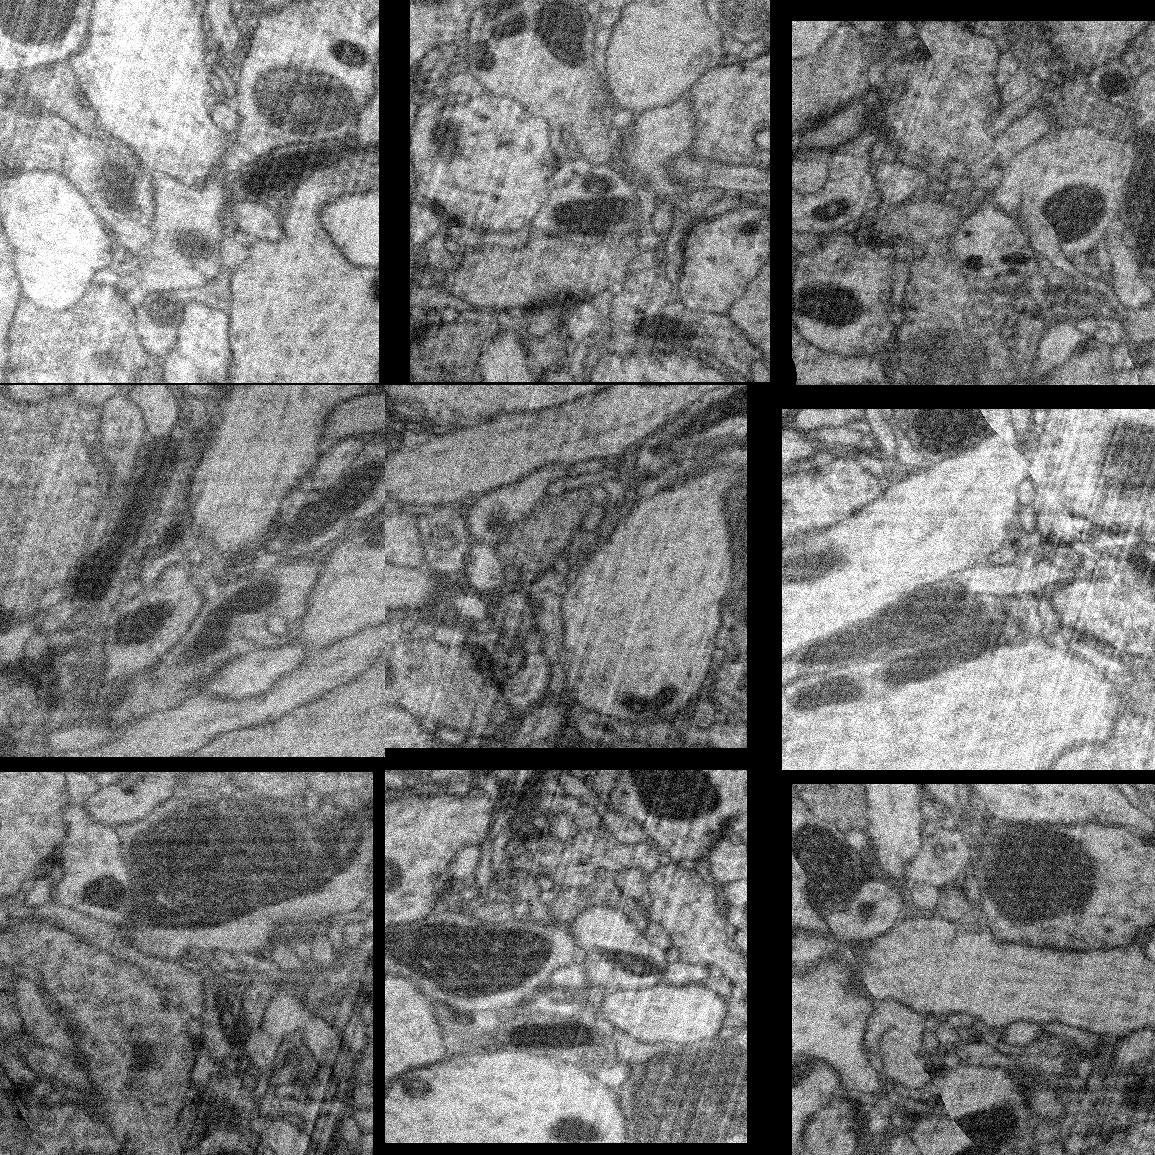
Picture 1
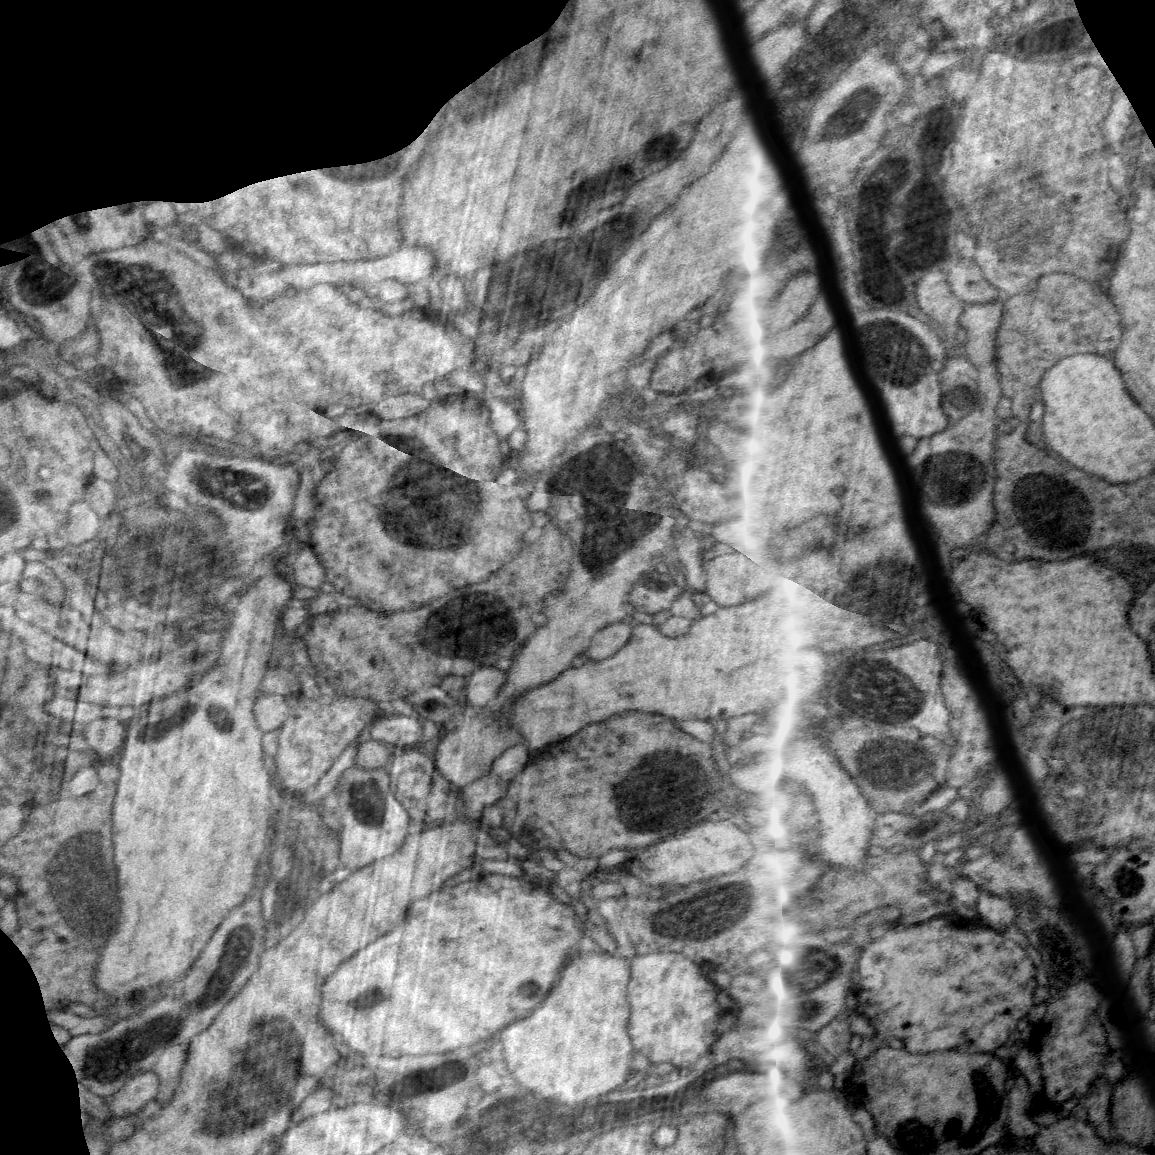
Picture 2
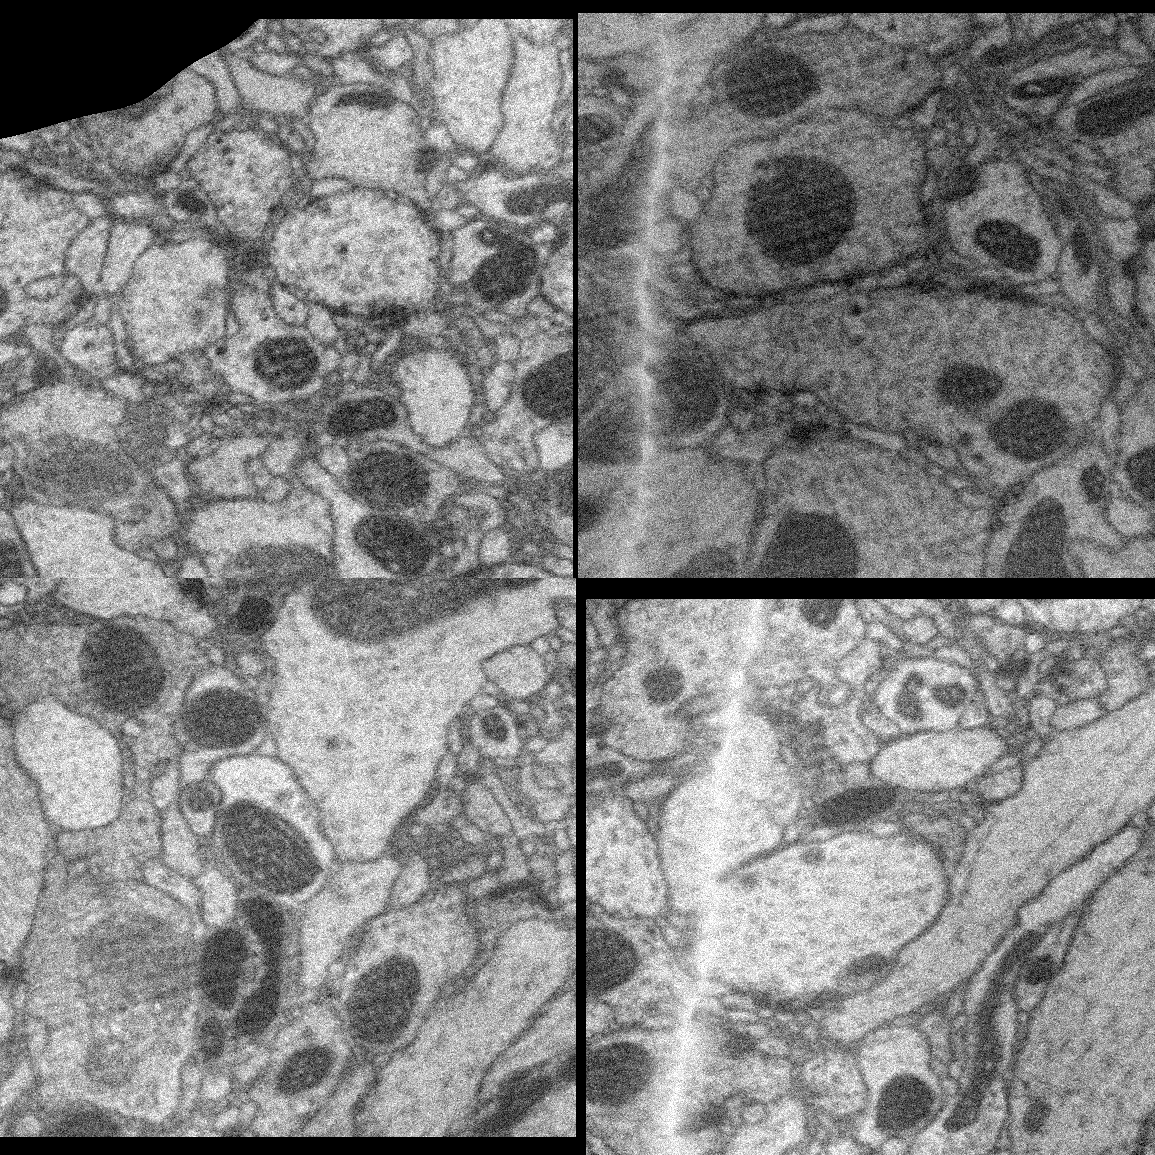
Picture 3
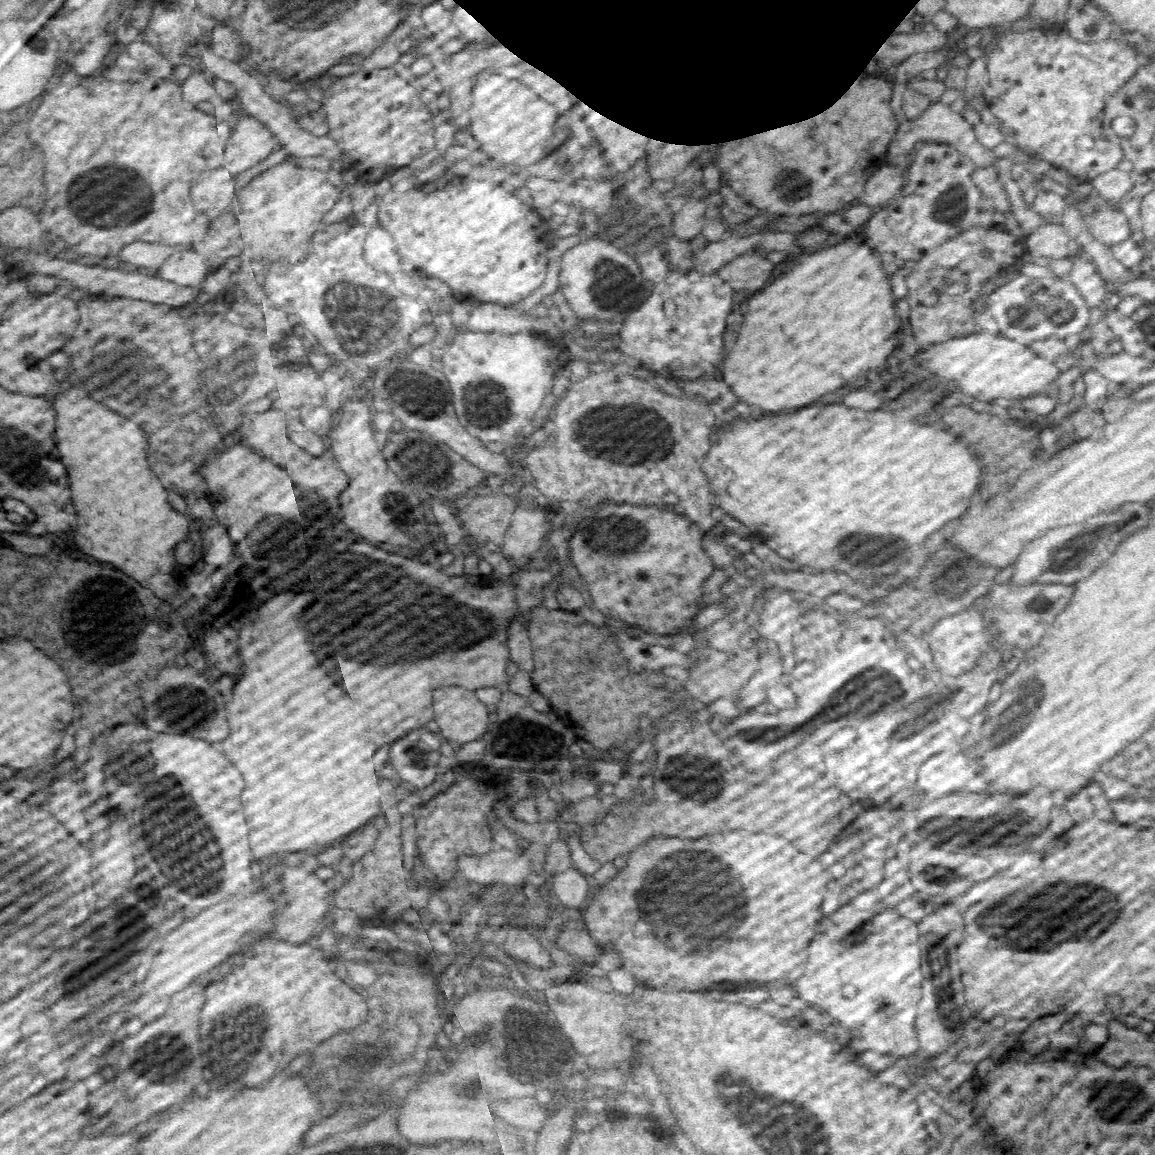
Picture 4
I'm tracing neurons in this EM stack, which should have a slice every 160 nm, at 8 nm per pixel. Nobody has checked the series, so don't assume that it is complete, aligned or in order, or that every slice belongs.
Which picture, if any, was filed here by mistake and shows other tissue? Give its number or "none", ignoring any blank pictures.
none

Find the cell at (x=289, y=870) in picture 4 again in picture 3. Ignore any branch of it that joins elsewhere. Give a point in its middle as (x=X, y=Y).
(x=416, y=879)

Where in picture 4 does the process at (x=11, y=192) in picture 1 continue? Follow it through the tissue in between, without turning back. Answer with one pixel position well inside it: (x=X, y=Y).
(x=24, y=702)

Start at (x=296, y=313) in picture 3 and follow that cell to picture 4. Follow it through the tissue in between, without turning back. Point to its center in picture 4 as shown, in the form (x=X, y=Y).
(x=380, y=251)

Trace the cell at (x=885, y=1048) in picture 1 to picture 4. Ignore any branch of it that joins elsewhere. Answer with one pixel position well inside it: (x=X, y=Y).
(x=462, y=717)

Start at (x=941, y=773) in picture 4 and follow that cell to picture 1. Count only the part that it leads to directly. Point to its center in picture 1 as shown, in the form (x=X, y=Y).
(x=523, y=688)

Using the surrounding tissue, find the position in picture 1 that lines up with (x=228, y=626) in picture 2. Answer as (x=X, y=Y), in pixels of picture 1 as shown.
(x=183, y=781)

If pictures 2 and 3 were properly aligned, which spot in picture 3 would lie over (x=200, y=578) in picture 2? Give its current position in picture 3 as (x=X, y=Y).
(x=1041, y=153)

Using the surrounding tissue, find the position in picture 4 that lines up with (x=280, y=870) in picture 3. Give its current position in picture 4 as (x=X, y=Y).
(x=187, y=864)

